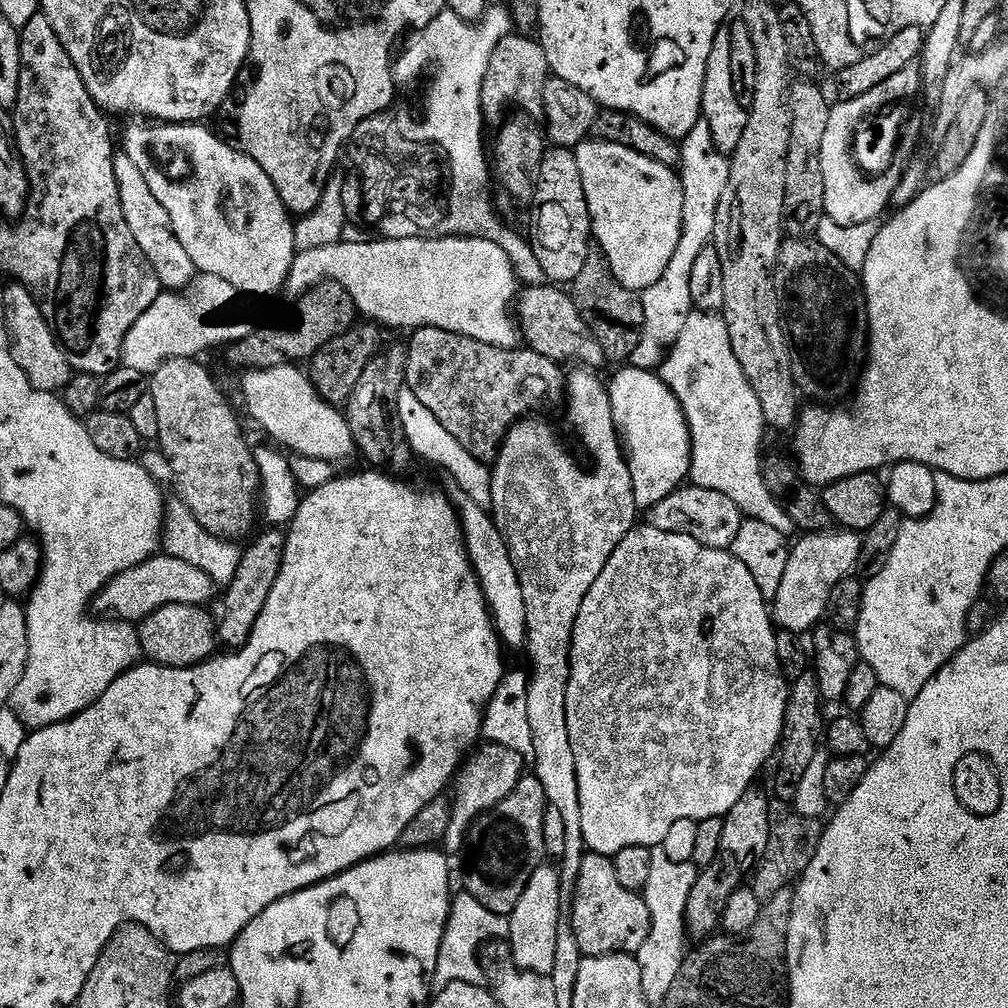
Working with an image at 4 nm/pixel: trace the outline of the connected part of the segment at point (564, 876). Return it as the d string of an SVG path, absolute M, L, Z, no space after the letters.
M583 366L573 367L566 376L566 401L568 400L568 420L576 427L576 432L580 435L580 440L584 443L584 448L588 451L588 456L592 459L592 468L583 468L570 453L564 449L562 441L556 437L556 432L548 424L543 424L537 418L524 418L512 425L512 429L504 436L504 444L500 447L500 452L496 455L492 469L492 507L490 509L498 526L498 530L502 534L502 538L506 542L506 546L510 550L510 558L514 562L514 570L518 570L518 582L522 582L522 598L526 598L526 626L528 627L528 643L526 645L526 653L532 659L532 668L530 667L530 675L528 678L528 711L530 717L530 734L534 734L534 750L530 757L531 763L536 763L534 775L538 778L538 782L542 782L542 790L546 790L546 798L549 804L553 804L555 808L562 814L562 823L566 825L566 854L559 857L558 871L560 874L560 895L561 897L571 897L576 890L578 882L578 870L582 870L582 862L586 855L586 845L584 843L584 835L582 834L582 806L578 802L578 774L576 773L576 763L574 762L574 746L570 746L570 730L566 726L566 690L570 682L570 654L572 653L572 631L574 630L574 622L578 618L578 610L582 610L582 602L586 598L586 594L590 594L590 586L594 586L594 582L598 582L598 574L602 574L602 570L606 566L606 562L610 558L610 554L614 554L614 550L618 546L618 542L622 542L622 538L626 538L626 534L637 527L638 509L634 502L634 482L630 478L630 470L628 469L628 458L621 445L620 437L616 435L616 427L614 426L614 414L610 410L610 394L608 393L607 383L602 379L599 380L597 373L593 369Z

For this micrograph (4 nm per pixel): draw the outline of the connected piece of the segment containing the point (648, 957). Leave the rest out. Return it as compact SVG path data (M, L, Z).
M663 847L652 849L650 862L650 882L646 882L643 898L650 910L650 934L646 942L634 954L642 970L642 990L646 994L649 1005L663 1005L670 994L670 986L674 986L674 978L678 978L678 970L686 955L686 902L690 902L690 892L694 890L694 882L698 875L695 864L679 864L666 858Z

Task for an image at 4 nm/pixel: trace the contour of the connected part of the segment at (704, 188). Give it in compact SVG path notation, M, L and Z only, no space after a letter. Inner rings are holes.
M702 118L680 144L678 175L684 191L682 238L678 242L678 250L674 250L674 258L670 258L670 266L666 266L666 274L662 274L654 286L642 293L646 322L642 342L638 342L630 361L631 367L647 372L659 369L663 364L665 356L678 342L682 326L686 326L686 318L690 318L694 310L690 298L690 274L694 271L698 254L702 254L702 250L712 244L718 202L722 202L726 182L730 182L729 157L720 152L718 146L714 146L714 134L710 134L710 126Z

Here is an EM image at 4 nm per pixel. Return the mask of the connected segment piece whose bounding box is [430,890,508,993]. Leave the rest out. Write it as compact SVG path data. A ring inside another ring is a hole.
M457 892L457 896L455 893L450 900L448 924L442 934L442 946L438 950L438 962L432 975L430 988L433 993L446 990L446 986L454 982L483 985L484 968L480 965L480 947L495 936L504 938L508 935L507 916L499 916L494 914L494 910L486 910L486 906L482 906L482 902L478 902L478 898L474 898L468 892Z

